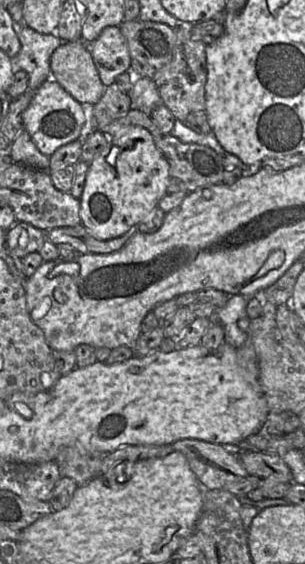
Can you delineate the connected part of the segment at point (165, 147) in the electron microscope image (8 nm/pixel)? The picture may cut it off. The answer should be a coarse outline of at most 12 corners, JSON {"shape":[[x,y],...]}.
{"shape":[[131,109],[96,127],[109,138],[140,126],[150,132],[188,193],[222,183],[225,168],[208,146],[162,132],[150,115]]}

